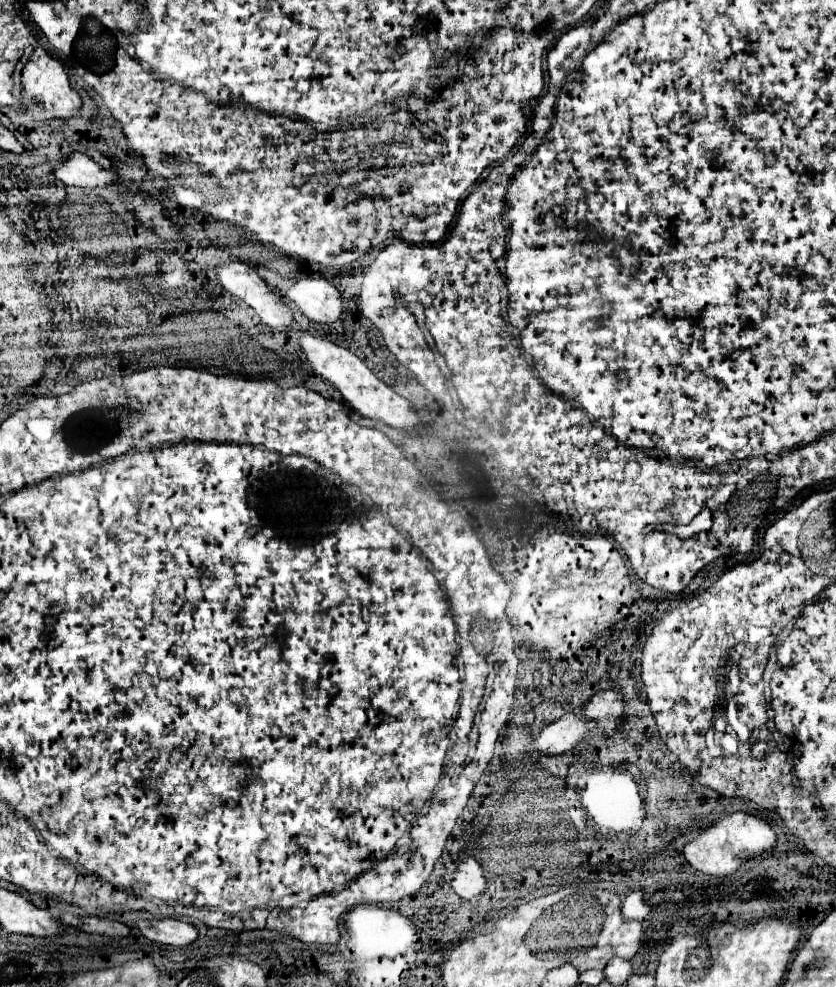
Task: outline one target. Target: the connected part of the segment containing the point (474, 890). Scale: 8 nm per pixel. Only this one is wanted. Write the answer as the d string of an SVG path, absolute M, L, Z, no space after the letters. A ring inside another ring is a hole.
M464 857L458 863L450 885L462 899L472 899L486 889L486 879L474 857Z

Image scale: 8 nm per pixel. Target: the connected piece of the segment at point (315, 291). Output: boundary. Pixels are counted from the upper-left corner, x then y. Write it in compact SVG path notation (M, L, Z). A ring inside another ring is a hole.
M298 277L286 297L312 321L332 323L342 317L344 305L338 289L322 277Z

